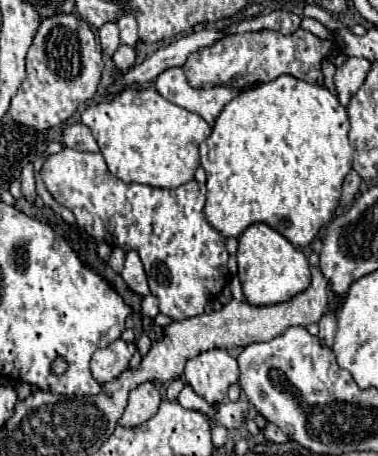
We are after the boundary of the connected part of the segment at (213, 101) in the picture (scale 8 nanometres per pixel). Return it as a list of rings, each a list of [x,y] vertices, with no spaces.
[[[170,67],[168,71],[162,71],[156,81],[156,91],[170,103],[184,107],[192,113],[198,113],[206,119],[208,125],[214,125],[218,113],[222,107],[236,97],[238,93],[230,87],[212,87],[212,89],[194,89],[190,87],[188,79],[184,77],[182,67]]]

